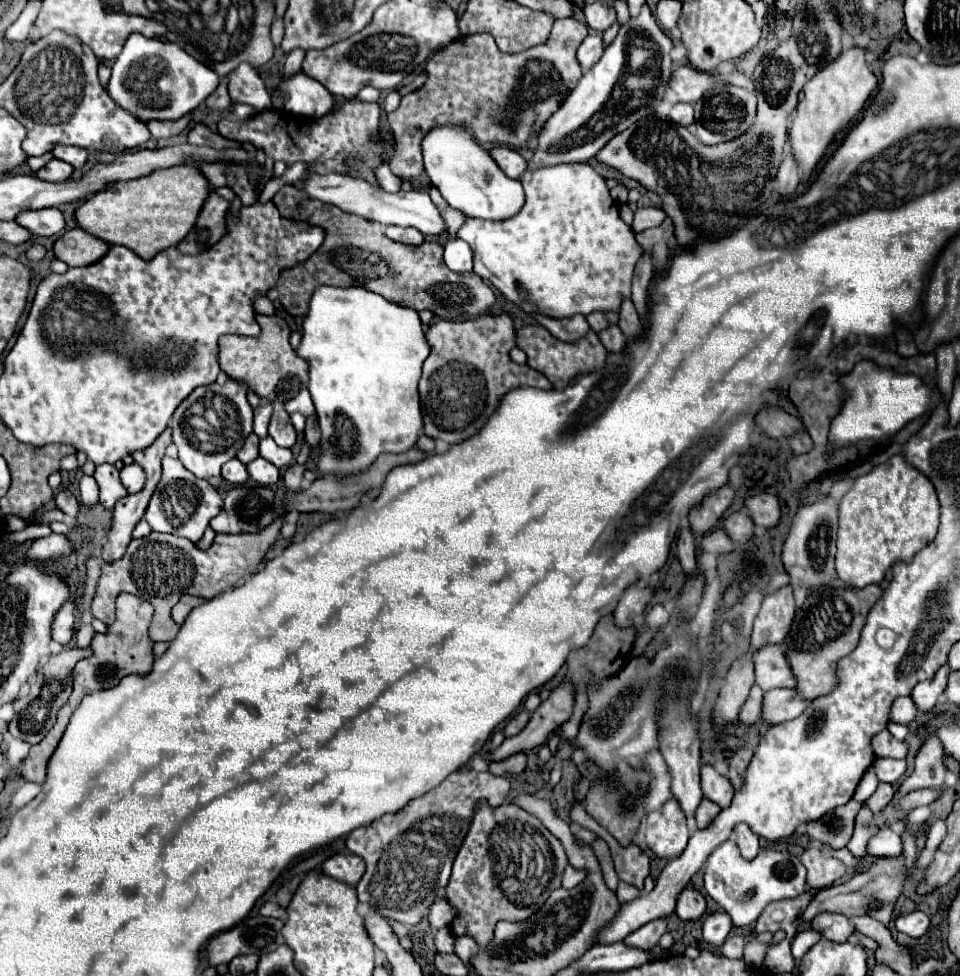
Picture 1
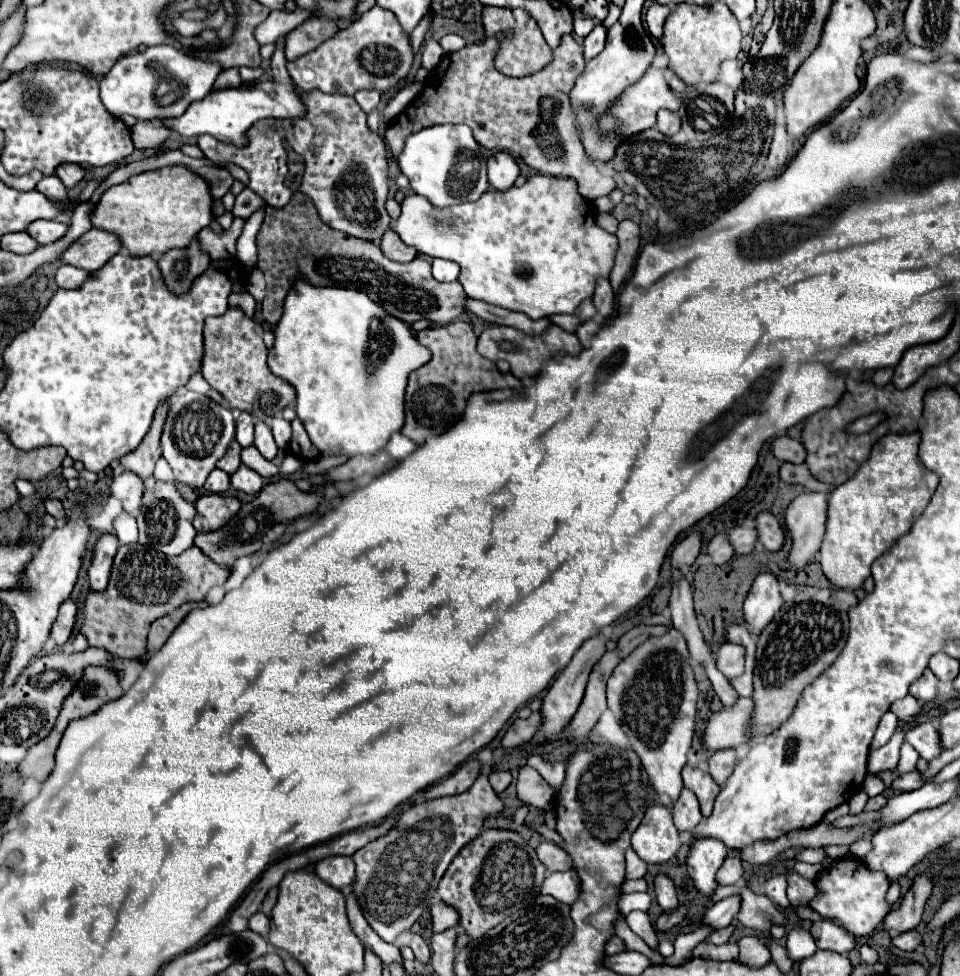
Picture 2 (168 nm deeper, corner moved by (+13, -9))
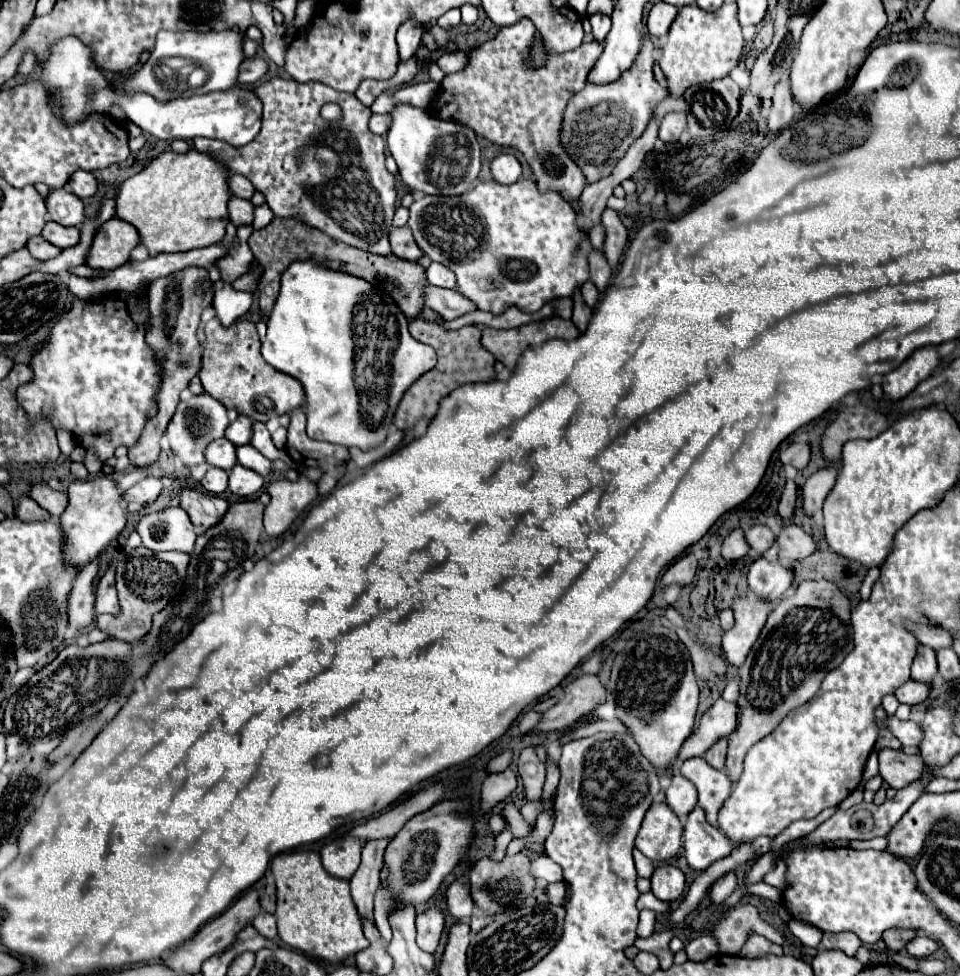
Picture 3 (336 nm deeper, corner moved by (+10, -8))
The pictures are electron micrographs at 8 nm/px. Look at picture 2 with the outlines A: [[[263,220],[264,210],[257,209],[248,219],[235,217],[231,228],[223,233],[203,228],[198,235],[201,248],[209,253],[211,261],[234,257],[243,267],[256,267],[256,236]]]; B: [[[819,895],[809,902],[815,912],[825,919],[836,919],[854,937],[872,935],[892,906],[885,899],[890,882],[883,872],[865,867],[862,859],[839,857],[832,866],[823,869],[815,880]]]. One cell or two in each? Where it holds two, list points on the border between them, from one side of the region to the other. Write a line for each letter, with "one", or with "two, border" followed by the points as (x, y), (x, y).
A: two, border (248, 219), (236, 238), (235, 257)
B: one

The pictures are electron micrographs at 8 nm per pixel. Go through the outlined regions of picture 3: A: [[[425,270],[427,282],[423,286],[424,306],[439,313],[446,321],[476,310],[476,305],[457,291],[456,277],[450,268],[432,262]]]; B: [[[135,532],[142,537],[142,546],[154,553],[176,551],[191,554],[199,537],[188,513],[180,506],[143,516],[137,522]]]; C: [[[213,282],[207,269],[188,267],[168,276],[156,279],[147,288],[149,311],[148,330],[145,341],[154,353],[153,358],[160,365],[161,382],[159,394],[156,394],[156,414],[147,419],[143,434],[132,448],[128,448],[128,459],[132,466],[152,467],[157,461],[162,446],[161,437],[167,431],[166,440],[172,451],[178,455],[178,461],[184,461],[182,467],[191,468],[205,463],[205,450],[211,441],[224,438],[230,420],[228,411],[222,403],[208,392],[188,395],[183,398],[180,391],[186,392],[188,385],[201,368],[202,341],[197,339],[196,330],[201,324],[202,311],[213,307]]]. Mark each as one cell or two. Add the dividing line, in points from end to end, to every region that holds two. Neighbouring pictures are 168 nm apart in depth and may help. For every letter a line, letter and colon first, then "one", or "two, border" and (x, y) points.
A: two, border (426, 282), (443, 288), (456, 288)
B: one
C: two, border (182, 397), (177, 402), (166, 430)

